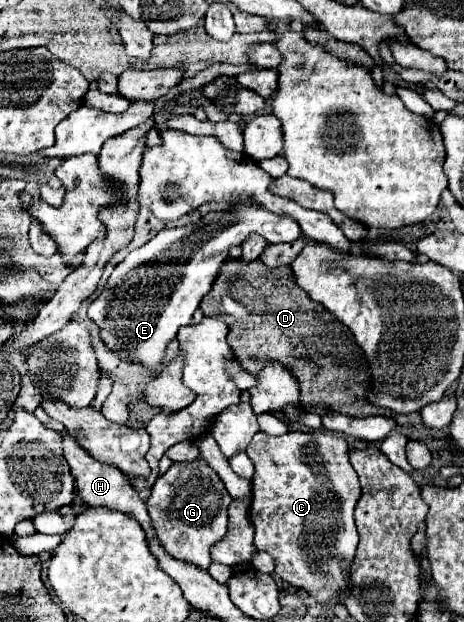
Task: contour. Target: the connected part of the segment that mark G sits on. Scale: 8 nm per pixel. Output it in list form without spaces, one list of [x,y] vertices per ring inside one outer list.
[[[201,459],[193,463],[173,463],[163,473],[149,495],[147,509],[163,547],[177,559],[195,563],[201,569],[209,569],[209,549],[227,533],[227,507],[231,495],[217,473]]]

